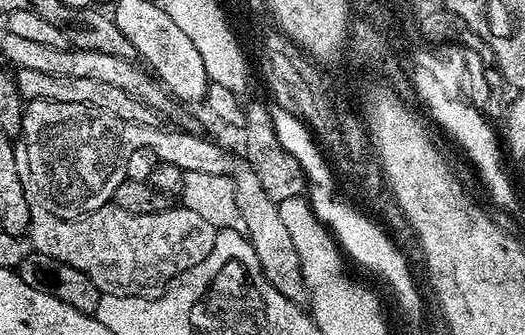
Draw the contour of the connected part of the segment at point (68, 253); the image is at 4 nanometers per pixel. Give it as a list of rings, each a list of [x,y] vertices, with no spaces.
[[[33,202],[29,205],[27,240],[32,251],[47,254],[59,262],[67,262],[67,266],[75,266],[75,270],[83,270],[83,274],[87,274],[91,282],[95,282],[102,294],[152,298],[161,295],[179,274],[183,274],[191,266],[199,266],[199,262],[203,262],[203,258],[211,254],[211,246],[215,246],[217,233],[218,229],[213,228],[211,222],[199,218],[195,210],[187,210],[184,206],[170,206],[155,214],[127,214],[116,203],[110,202],[77,220],[64,220],[50,212],[44,203]]]

